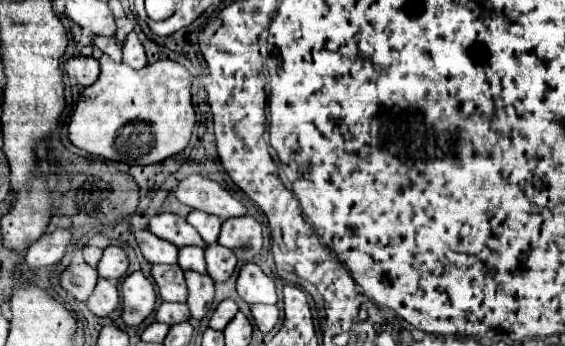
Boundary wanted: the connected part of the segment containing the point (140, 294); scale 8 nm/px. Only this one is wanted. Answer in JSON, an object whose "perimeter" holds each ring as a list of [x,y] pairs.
{"perimeter":[[[140,270],[126,276],[122,284],[122,302],[124,302],[122,320],[128,326],[138,326],[154,310],[156,306],[154,286]]]}

